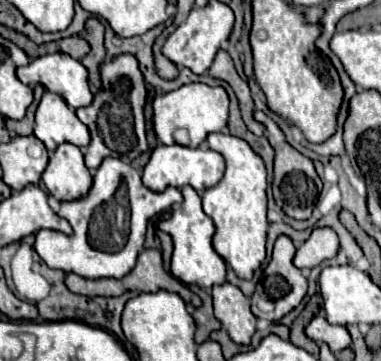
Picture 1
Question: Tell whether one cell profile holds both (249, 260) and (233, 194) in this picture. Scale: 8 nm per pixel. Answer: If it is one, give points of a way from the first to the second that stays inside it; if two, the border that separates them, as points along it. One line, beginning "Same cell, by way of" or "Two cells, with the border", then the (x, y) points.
Same cell, by way of (236, 228)

